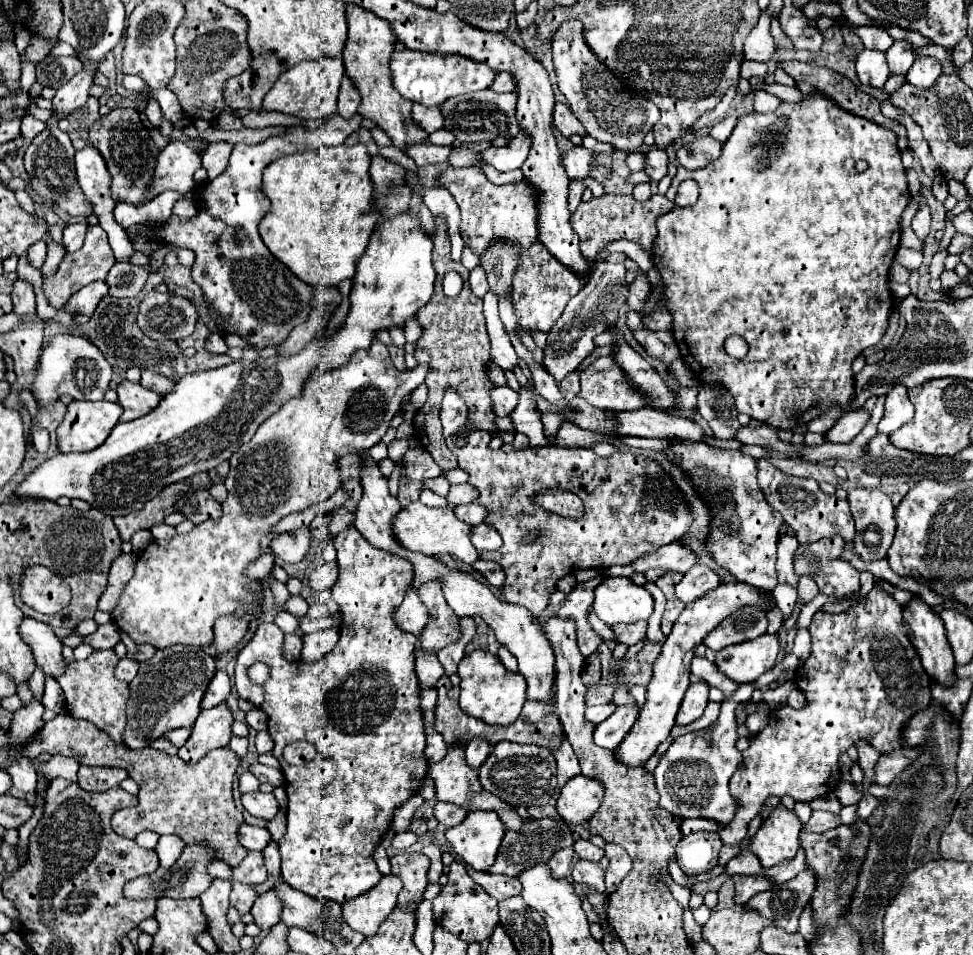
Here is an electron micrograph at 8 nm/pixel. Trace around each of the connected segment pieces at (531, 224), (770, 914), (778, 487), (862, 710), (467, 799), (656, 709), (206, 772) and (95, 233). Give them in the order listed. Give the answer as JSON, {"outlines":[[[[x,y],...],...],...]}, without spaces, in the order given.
{"outlines":[[[[445,168],[437,176],[439,186],[447,188],[461,208],[461,236],[465,244],[477,254],[485,254],[497,240],[515,242],[517,250],[529,250],[537,240],[537,190],[525,178],[521,182],[495,186],[479,168]]],[[[803,870],[793,880],[779,884],[773,890],[759,892],[745,904],[745,908],[757,910],[761,916],[773,920],[773,926],[793,934],[797,932],[799,914],[803,912],[805,904],[813,894],[813,886],[815,886],[813,872]]],[[[757,460],[757,480],[759,488],[765,494],[765,500],[781,512],[783,520],[797,532],[799,544],[811,544],[827,536],[841,536],[845,540],[853,540],[855,524],[849,512],[847,500],[839,500],[835,496],[825,496],[819,486],[811,478],[797,478],[781,472],[767,460]]],[[[875,586],[867,598],[841,614],[817,612],[809,626],[811,632],[811,656],[805,664],[795,670],[795,686],[807,696],[807,706],[803,710],[793,710],[789,706],[773,710],[769,714],[769,724],[765,730],[755,734],[751,746],[743,752],[745,768],[733,774],[731,794],[741,802],[733,826],[719,832],[723,844],[739,844],[749,822],[761,812],[769,798],[781,798],[789,794],[795,802],[811,802],[839,784],[839,754],[847,752],[861,738],[869,740],[879,752],[891,752],[901,748],[901,726],[917,712],[931,704],[929,674],[921,666],[903,622],[903,606],[895,602],[885,590]]],[[[459,746],[459,750],[449,750],[447,756],[441,762],[429,766],[427,774],[435,782],[435,796],[437,796],[439,802],[457,804],[457,806],[465,808],[467,812],[475,812],[475,810],[495,810],[499,814],[501,822],[505,822],[507,830],[519,830],[523,826],[523,820],[515,814],[513,806],[505,804],[497,796],[493,796],[493,794],[489,794],[489,792],[483,790],[483,786],[479,782],[479,776],[477,776],[477,770],[469,768],[467,762],[465,762],[465,746]]],[[[729,582],[729,584],[717,586],[709,594],[701,596],[697,602],[691,602],[689,606],[685,606],[685,610],[681,612],[681,616],[677,618],[675,626],[673,626],[671,634],[665,640],[661,654],[653,662],[653,678],[647,686],[647,702],[641,708],[641,714],[637,716],[637,722],[633,724],[631,732],[621,742],[621,746],[615,750],[615,754],[627,766],[643,766],[653,756],[657,746],[669,736],[671,728],[675,726],[675,714],[677,714],[683,694],[689,686],[689,676],[691,676],[689,668],[691,668],[691,658],[693,658],[695,648],[703,642],[703,638],[711,630],[715,630],[719,626],[719,622],[723,622],[729,614],[741,610],[745,606],[769,610],[775,606],[775,598],[771,592],[757,592],[753,586],[749,586],[745,582]]],[[[59,714],[47,722],[45,728],[25,746],[23,756],[35,758],[41,752],[61,754],[77,760],[81,766],[115,766],[125,768],[129,776],[139,784],[141,798],[139,806],[129,814],[113,816],[113,830],[121,836],[135,838],[143,830],[157,834],[175,834],[185,844],[205,844],[215,850],[217,858],[227,862],[231,868],[239,866],[247,856],[247,850],[239,844],[237,832],[243,824],[241,812],[235,808],[231,786],[241,758],[231,748],[219,748],[209,752],[199,764],[185,764],[179,756],[169,756],[155,748],[129,750],[123,744],[113,742],[109,734],[85,720],[75,720],[69,714]]],[[[89,226],[83,248],[73,254],[65,254],[53,276],[43,276],[43,294],[45,298],[55,298],[55,310],[61,310],[77,290],[95,280],[103,280],[115,262],[117,260],[113,258],[113,250],[105,238],[105,230],[101,230],[101,226]]]]}

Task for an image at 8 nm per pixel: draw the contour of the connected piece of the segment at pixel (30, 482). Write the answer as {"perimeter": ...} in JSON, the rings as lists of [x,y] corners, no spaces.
{"perimeter":[[[373,202],[373,206],[379,210],[379,220],[365,252],[357,260],[357,272],[349,294],[351,308],[349,308],[345,326],[341,330],[337,330],[325,342],[321,340],[309,342],[309,346],[305,346],[301,352],[289,358],[271,356],[271,358],[257,358],[255,362],[235,360],[229,366],[187,374],[185,378],[181,378],[181,382],[177,382],[175,392],[167,394],[153,412],[131,422],[119,422],[115,430],[109,434],[107,442],[97,450],[57,454],[45,460],[33,474],[29,474],[17,486],[15,494],[19,498],[27,496],[27,498],[45,498],[45,500],[57,500],[61,496],[81,498],[89,502],[91,508],[97,508],[109,516],[121,516],[121,514],[141,510],[141,506],[149,498],[155,498],[165,486],[185,480],[199,472],[209,472],[211,468],[229,460],[231,454],[235,454],[235,450],[241,444],[251,440],[251,436],[255,434],[255,430],[265,418],[275,414],[287,400],[301,394],[301,386],[305,384],[305,378],[309,378],[309,374],[315,368],[335,370],[347,364],[351,360],[351,354],[357,348],[369,348],[379,330],[389,330],[393,324],[403,326],[405,320],[417,314],[417,310],[425,306],[433,296],[433,284],[435,284],[435,268],[431,264],[433,242],[425,232],[425,228],[421,226],[419,218],[413,216],[409,210],[399,212],[393,218],[385,220],[381,216],[381,208],[377,206],[377,202]]]}

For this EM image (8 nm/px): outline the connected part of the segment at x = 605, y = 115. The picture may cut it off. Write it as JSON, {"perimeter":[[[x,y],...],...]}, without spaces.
{"perimeter":[[[565,22],[553,38],[553,62],[557,72],[557,86],[565,94],[573,114],[585,126],[587,134],[599,142],[609,142],[617,150],[637,152],[643,146],[643,138],[661,118],[659,108],[647,98],[635,96],[631,90],[623,88],[613,72],[605,70],[585,40],[581,38],[581,22]]]}

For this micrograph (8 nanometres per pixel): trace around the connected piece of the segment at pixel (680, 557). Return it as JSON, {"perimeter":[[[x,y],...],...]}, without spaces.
{"perimeter":[[[671,542],[667,546],[661,546],[659,550],[645,554],[631,562],[633,572],[645,572],[649,568],[663,568],[663,570],[675,570],[685,574],[695,564],[695,554],[687,550],[687,546],[679,542]]]}

